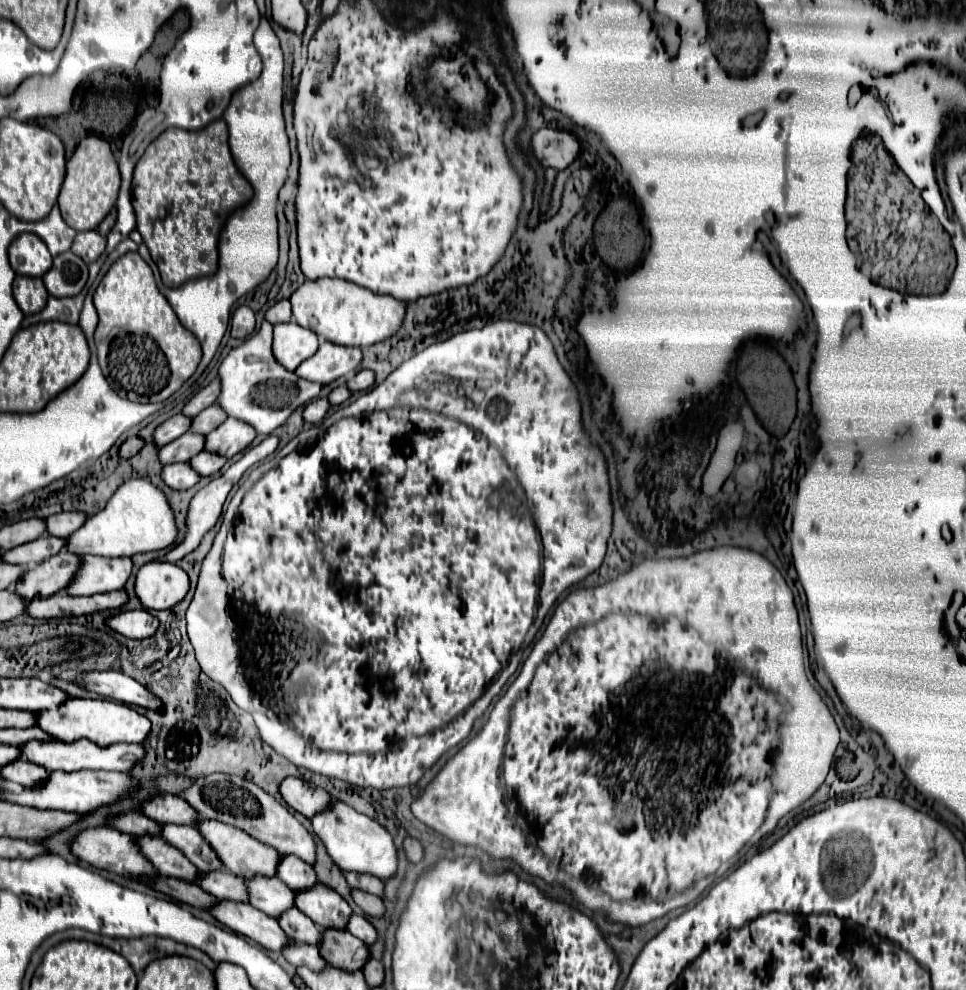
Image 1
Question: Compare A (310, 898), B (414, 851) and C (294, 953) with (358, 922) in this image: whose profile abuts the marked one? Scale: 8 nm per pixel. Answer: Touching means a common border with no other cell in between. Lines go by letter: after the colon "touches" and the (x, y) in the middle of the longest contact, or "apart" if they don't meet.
A: touches (348, 920)
B: apart
C: apart

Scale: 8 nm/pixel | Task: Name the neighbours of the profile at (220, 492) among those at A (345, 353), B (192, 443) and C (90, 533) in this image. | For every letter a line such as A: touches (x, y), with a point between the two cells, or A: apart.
A: apart
B: apart
C: touches (175, 544)

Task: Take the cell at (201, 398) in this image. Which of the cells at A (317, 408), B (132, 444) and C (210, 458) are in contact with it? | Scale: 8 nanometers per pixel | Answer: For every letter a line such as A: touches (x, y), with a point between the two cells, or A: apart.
A: apart
B: apart
C: apart

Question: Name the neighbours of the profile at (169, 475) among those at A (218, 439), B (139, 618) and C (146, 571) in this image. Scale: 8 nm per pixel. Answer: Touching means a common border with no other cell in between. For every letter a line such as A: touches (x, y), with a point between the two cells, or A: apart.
A: apart
B: apart
C: apart

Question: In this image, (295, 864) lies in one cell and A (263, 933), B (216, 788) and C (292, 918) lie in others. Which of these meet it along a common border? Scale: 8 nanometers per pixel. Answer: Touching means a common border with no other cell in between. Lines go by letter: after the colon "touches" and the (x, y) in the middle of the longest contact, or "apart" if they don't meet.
A: apart
B: touches (299, 857)
C: apart

